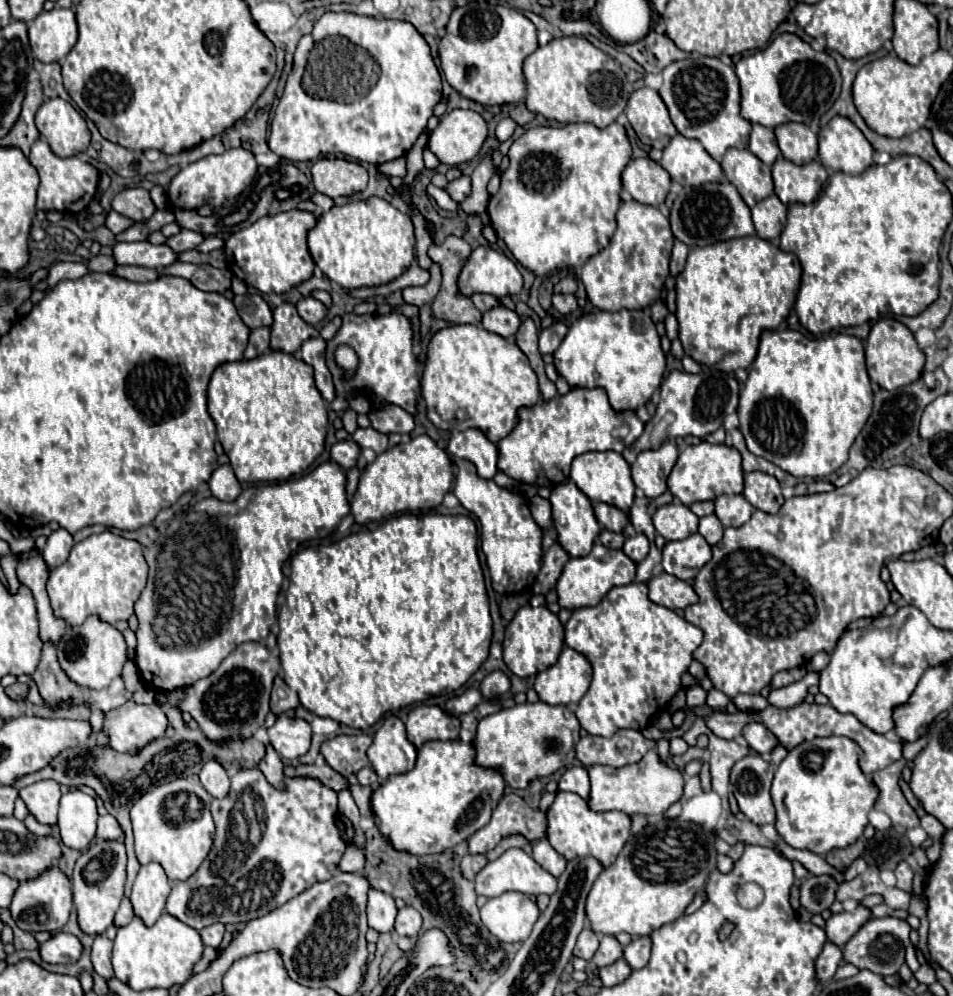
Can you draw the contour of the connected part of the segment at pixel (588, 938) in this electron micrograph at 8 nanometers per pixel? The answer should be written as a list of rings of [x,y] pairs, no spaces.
[[[585,927],[585,929],[579,933],[579,937],[577,937],[577,945],[573,947],[573,955],[575,955],[575,957],[581,957],[581,959],[585,959],[585,961],[591,961],[591,957],[593,957],[595,951],[597,951],[597,947],[599,947],[599,937],[597,937],[597,933],[593,933],[589,927]]]

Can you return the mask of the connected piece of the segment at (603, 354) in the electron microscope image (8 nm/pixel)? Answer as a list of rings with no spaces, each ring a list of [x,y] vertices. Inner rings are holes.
[[[621,309],[615,313],[607,313],[607,311],[589,313],[581,319],[577,319],[569,327],[569,333],[565,335],[563,343],[553,353],[553,357],[555,357],[553,363],[559,371],[559,375],[563,375],[571,387],[593,389],[593,387],[601,385],[609,395],[611,407],[617,411],[637,409],[637,407],[645,405],[651,399],[651,395],[655,393],[655,389],[661,385],[661,379],[665,373],[665,355],[659,345],[659,335],[657,335],[655,323],[651,321],[647,311]]]

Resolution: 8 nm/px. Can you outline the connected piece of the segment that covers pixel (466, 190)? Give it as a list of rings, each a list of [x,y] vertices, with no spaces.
[[[461,175],[459,179],[455,179],[455,181],[447,183],[445,191],[451,195],[451,199],[453,199],[453,201],[463,203],[463,199],[465,199],[465,197],[471,193],[471,177]]]

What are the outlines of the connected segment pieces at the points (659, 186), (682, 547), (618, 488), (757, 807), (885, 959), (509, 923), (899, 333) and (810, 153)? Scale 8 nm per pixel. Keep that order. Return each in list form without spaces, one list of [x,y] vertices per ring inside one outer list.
[[[649,157],[631,159],[623,171],[623,189],[639,203],[659,207],[671,187],[669,173]]]
[[[699,533],[681,541],[669,541],[663,547],[663,569],[683,581],[691,581],[709,559],[711,547]]]
[[[601,451],[601,453],[583,453],[581,457],[573,459],[571,465],[571,481],[591,499],[591,501],[603,501],[607,505],[613,505],[621,511],[629,511],[633,505],[635,485],[631,479],[631,469],[621,453],[617,451]]]
[[[747,755],[731,771],[731,791],[743,815],[755,825],[773,825],[775,809],[769,795],[773,767],[763,755]]]
[[[889,915],[881,919],[869,919],[845,945],[843,959],[847,963],[853,963],[857,969],[867,969],[883,977],[893,975],[905,963],[905,951],[911,945],[909,933],[911,933],[911,927],[903,919],[895,919]]]
[[[503,893],[481,907],[483,925],[503,943],[525,941],[539,917],[533,899],[523,893]]]
[[[881,319],[871,327],[865,355],[867,355],[867,373],[871,381],[875,381],[879,387],[887,391],[893,391],[917,381],[925,365],[925,353],[919,349],[913,333],[897,319]]]
[[[805,123],[777,125],[775,137],[785,159],[797,165],[817,159],[817,135]]]

